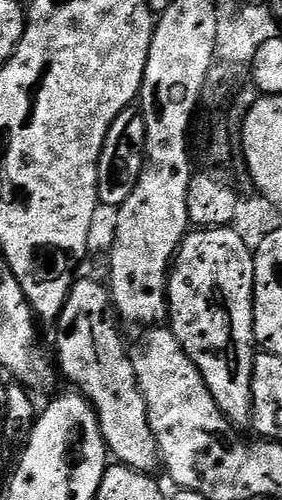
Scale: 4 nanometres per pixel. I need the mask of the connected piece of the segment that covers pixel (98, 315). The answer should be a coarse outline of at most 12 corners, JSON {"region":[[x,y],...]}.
{"region":[[74,278],[57,318],[61,371],[110,456],[162,466],[106,284]]}

